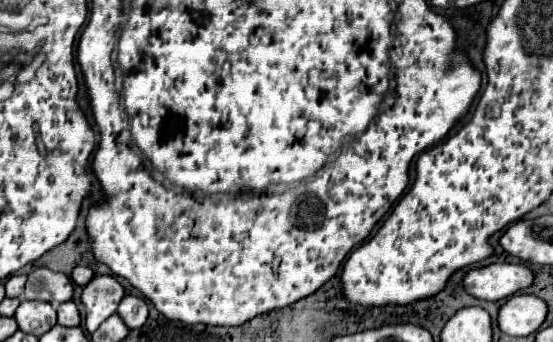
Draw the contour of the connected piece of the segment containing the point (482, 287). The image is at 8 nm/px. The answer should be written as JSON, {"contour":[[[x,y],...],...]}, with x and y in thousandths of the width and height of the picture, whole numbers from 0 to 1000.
{"contour":[[[888,769],[841,804],[841,851],[863,874],[906,880],[960,839],[967,798],[942,769]]]}

